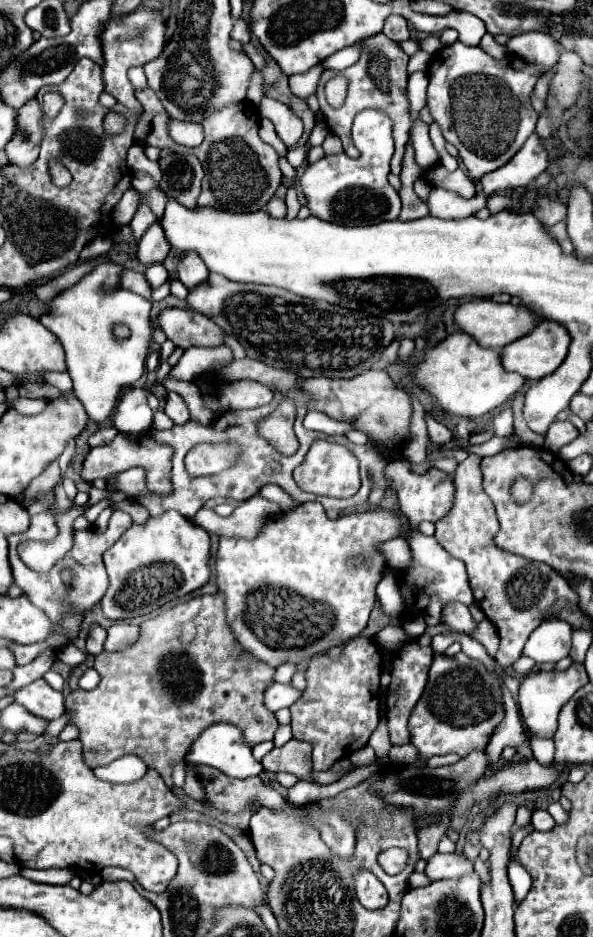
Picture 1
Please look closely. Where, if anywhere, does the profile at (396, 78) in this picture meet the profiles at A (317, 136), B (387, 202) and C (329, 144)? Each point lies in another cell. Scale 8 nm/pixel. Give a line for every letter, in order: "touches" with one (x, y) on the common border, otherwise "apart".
A: touches (326, 124)
B: touches (355, 144)
C: touches (339, 139)

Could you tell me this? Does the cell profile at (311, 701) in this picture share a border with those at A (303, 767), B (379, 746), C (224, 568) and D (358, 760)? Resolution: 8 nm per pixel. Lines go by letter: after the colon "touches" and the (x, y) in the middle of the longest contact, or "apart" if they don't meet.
A: touches (311, 750)
B: touches (377, 724)
C: touches (314, 656)
D: touches (357, 749)

